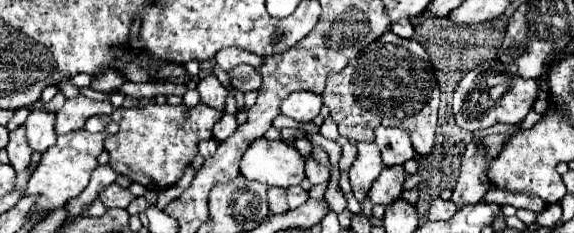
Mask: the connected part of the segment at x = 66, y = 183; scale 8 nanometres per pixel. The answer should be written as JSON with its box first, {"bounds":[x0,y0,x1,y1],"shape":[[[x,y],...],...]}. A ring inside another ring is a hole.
{"bounds":[25,121,119,215],"shape":[[[111,121],[109,129],[105,133],[95,133],[93,135],[93,133],[89,133],[85,129],[79,129],[79,131],[67,133],[67,135],[59,135],[57,143],[43,153],[43,157],[41,157],[35,173],[29,179],[27,189],[25,189],[25,195],[37,195],[39,197],[35,201],[35,205],[33,205],[33,209],[29,211],[29,215],[39,213],[39,211],[55,211],[55,209],[63,207],[69,199],[77,197],[87,187],[93,169],[99,165],[97,157],[105,149],[103,147],[105,137],[113,135],[117,131],[119,131],[119,125]]]}

